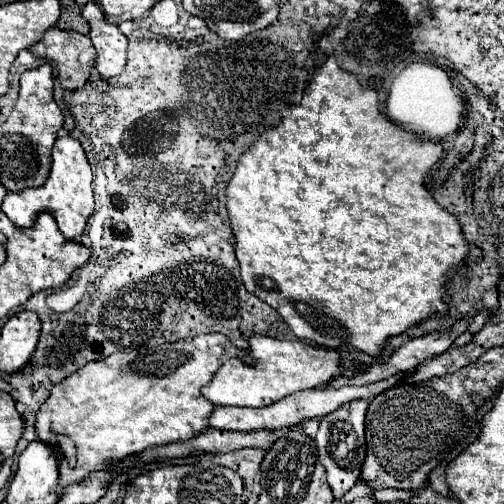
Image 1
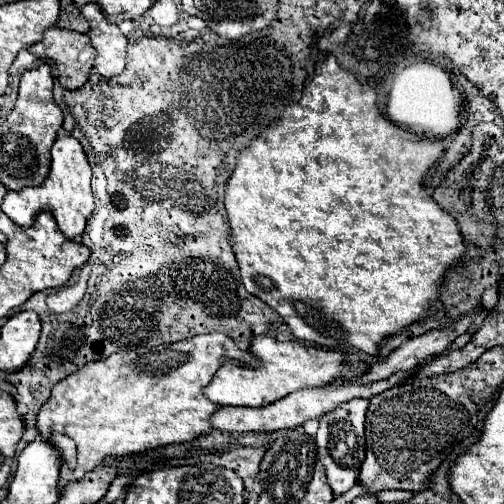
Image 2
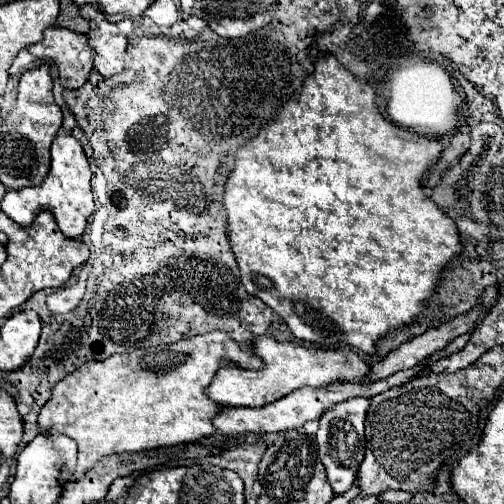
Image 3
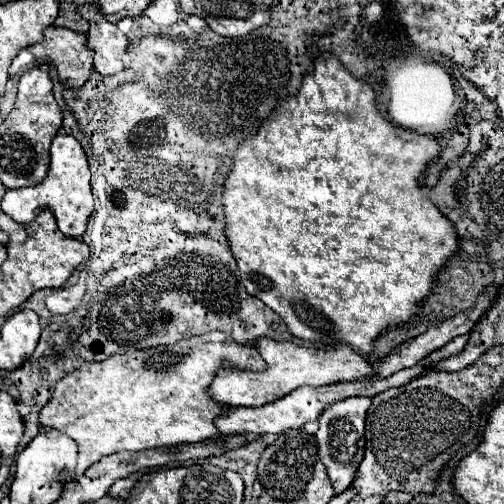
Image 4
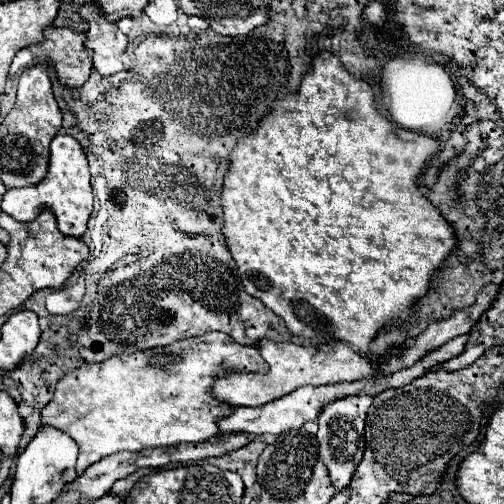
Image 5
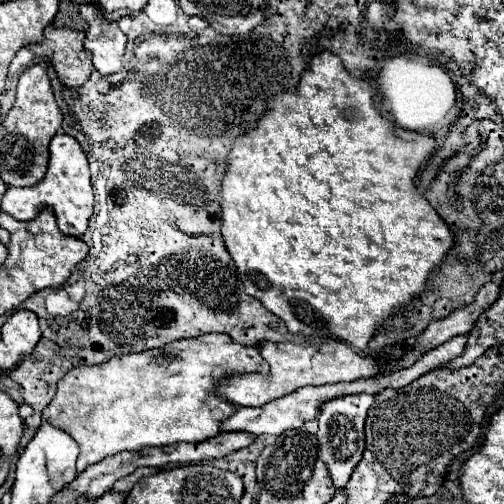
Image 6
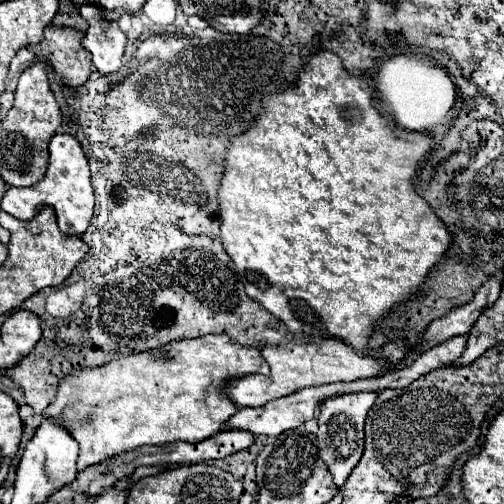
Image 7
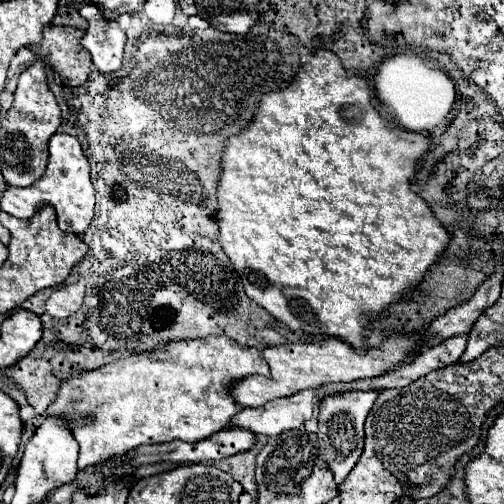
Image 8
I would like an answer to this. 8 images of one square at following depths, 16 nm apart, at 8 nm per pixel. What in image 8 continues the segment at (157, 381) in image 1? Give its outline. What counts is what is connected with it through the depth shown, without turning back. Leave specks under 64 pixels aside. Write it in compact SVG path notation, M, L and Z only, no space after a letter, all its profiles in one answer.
M206 336L194 340L178 340L158 346L154 350L132 354L128 358L120 358L96 370L84 370L68 378L62 388L58 390L56 400L48 406L50 416L64 416L66 420L78 420L82 416L92 416L94 422L88 426L72 424L74 436L80 444L78 468L84 470L98 462L104 462L112 456L126 454L142 444L162 444L172 440L184 442L198 442L204 440L232 420L232 416L240 410L240 404L230 394L234 382L252 376L252 374L270 374L270 368L260 350L242 346L228 336Z

